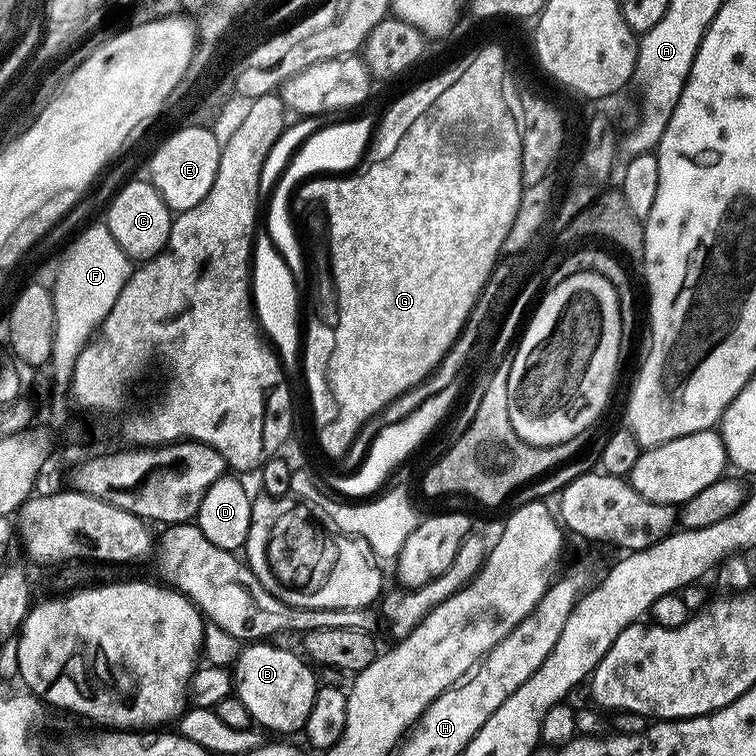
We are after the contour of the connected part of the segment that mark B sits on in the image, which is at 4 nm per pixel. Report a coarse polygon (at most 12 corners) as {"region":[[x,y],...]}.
{"region":[[272,642],[234,665],[235,695],[261,729],[299,733],[318,681]]}

